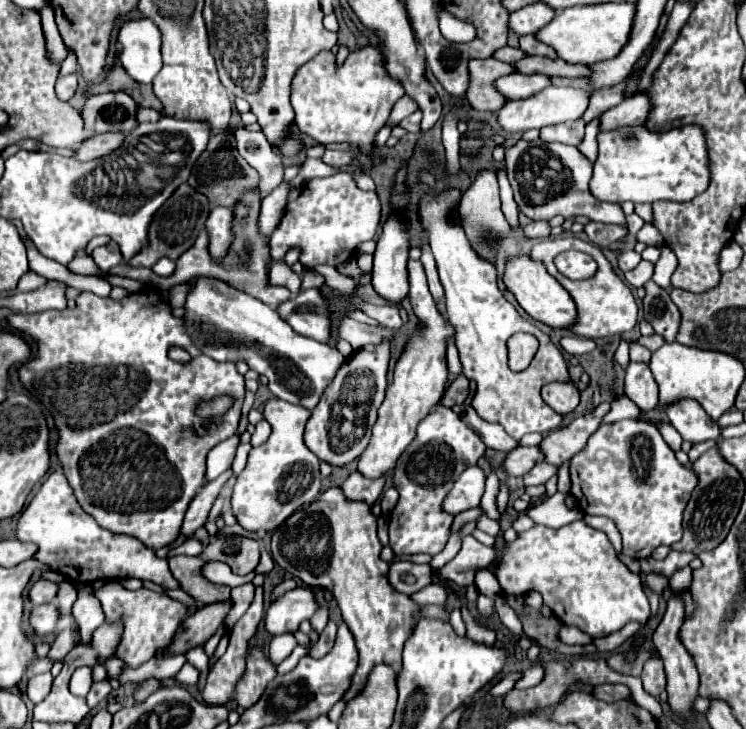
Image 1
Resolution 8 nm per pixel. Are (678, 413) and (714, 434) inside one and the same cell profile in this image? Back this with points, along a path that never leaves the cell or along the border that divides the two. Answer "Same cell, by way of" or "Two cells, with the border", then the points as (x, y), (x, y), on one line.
Same cell, by way of (685, 430)

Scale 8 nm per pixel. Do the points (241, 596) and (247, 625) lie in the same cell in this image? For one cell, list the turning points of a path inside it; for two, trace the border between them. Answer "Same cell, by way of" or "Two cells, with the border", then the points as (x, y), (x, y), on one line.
Two cells, with the border (228, 632), (234, 629), (238, 620), (250, 607), (255, 596), (255, 588)

